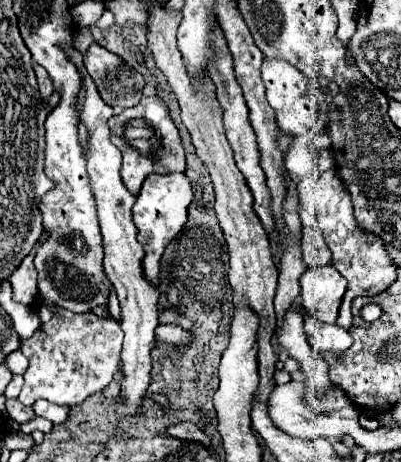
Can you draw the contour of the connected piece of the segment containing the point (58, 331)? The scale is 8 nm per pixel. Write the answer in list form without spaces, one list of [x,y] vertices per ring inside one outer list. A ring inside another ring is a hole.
[[[55,309],[51,321],[43,323],[35,335],[31,339],[27,339],[21,345],[23,355],[29,359],[29,369],[25,371],[25,385],[21,389],[19,401],[33,405],[37,399],[47,399],[51,403],[57,405],[79,405],[83,403],[89,395],[101,391],[103,387],[107,387],[113,379],[113,373],[119,365],[119,351],[121,351],[121,343],[123,343],[123,331],[121,331],[121,323],[115,319],[99,319],[97,315],[91,313],[79,313],[75,315],[73,311],[67,309]]]

